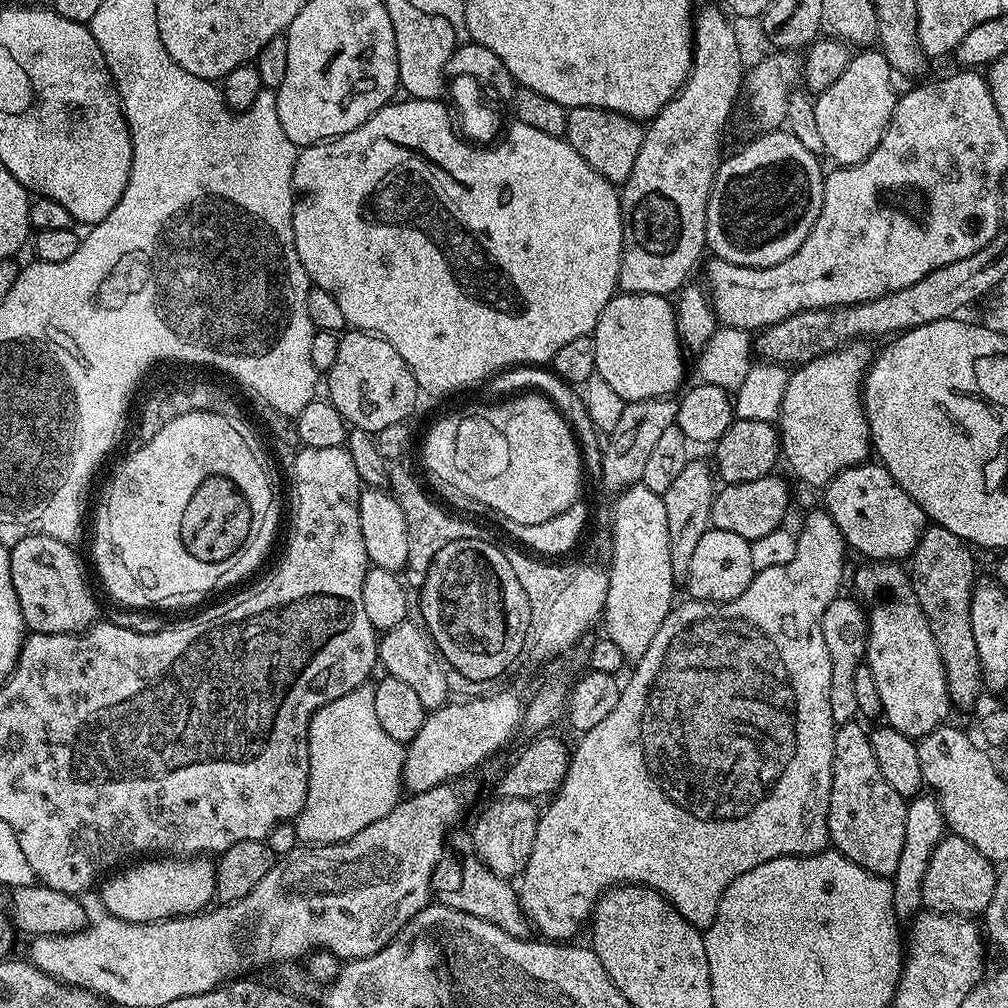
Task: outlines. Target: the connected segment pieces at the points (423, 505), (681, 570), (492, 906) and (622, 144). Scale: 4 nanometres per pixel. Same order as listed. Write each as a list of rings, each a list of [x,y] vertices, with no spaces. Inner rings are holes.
[[[400,462],[393,463],[388,468],[387,487],[393,496],[396,497],[398,506],[402,506],[402,514],[406,514],[406,530],[410,534],[410,554],[408,555],[407,575],[416,576],[416,580],[423,582],[430,570],[430,562],[442,546],[446,546],[455,540],[478,540],[481,539],[480,528],[468,518],[461,518],[459,515],[447,516],[430,497],[424,493],[422,485],[416,481],[416,476],[405,465]]]
[[[689,459],[686,466],[682,466],[682,474],[678,474],[678,478],[674,478],[670,490],[666,490],[663,494],[664,505],[666,506],[666,530],[670,530],[670,566],[672,573],[677,578],[687,577],[690,570],[690,554],[694,554],[698,542],[702,539],[702,534],[706,534],[712,522],[712,498],[714,495],[714,487],[712,488],[712,480],[714,481],[714,472],[704,460]]]
[[[460,831],[451,833],[450,851],[440,859],[440,865],[432,875],[435,899],[454,910],[474,914],[474,918],[486,918],[486,922],[494,922],[494,926],[498,926],[498,930],[506,930],[506,934],[527,937],[530,925],[520,905],[517,889],[513,885],[511,888],[508,885],[511,883],[505,877],[494,874],[482,863],[472,846],[471,835],[467,831]]]
[[[581,108],[568,109],[566,118],[566,130],[564,136],[568,144],[602,174],[611,184],[623,186],[626,178],[630,178],[630,170],[634,170],[634,162],[638,159],[638,150],[642,150],[642,138],[645,125],[639,120],[632,120],[629,116],[623,116],[617,112],[611,112],[605,108]]]

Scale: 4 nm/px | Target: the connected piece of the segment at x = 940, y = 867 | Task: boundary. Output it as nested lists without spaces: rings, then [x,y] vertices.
[[[945,835],[934,854],[930,854],[930,866],[926,866],[926,878],[922,882],[923,907],[954,916],[979,917],[990,906],[990,898],[994,898],[997,875],[997,865],[978,854],[970,842],[960,836]]]

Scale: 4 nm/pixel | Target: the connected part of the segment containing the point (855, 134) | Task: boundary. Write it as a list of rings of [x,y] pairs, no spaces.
[[[860,50],[853,55],[850,66],[846,66],[844,73],[834,81],[834,86],[827,87],[815,97],[814,119],[818,122],[818,135],[822,138],[824,147],[823,155],[829,156],[833,160],[831,162],[833,165],[843,166],[862,162],[874,150],[874,146],[882,142],[882,134],[892,121],[892,115],[896,113],[898,91],[896,92],[895,86],[892,85],[892,76],[894,77],[894,70],[888,65],[888,59],[884,57],[883,51]]]

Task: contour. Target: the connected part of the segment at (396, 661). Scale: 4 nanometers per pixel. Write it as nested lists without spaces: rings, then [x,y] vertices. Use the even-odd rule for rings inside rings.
[[[411,619],[403,620],[398,626],[389,628],[378,640],[378,664],[387,675],[406,682],[414,689],[414,694],[421,700],[426,710],[440,708],[449,703],[448,676],[442,657],[432,643],[431,636],[419,623],[412,624]]]

